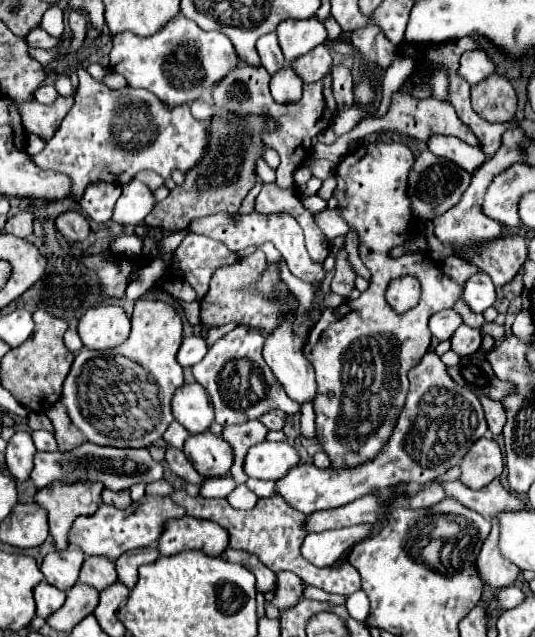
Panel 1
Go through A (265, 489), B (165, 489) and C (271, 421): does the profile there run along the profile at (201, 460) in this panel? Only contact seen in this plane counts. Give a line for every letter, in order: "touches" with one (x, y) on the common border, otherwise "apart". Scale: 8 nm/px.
A: apart
B: apart
C: apart

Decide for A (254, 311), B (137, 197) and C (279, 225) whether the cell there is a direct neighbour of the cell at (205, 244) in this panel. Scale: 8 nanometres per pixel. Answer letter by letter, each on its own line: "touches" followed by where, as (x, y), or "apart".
A: touches (213, 274)
B: apart
C: touches (213, 239)

